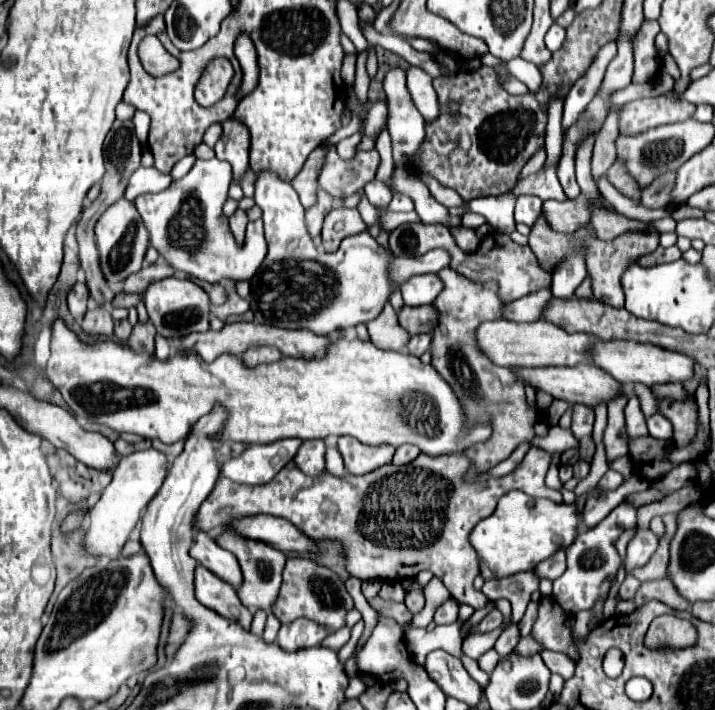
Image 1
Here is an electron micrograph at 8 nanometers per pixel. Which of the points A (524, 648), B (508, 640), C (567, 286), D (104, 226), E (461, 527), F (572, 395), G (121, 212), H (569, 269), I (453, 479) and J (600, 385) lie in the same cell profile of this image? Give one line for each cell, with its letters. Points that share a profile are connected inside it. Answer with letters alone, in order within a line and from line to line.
A
B
C H
D G
E I
F J

